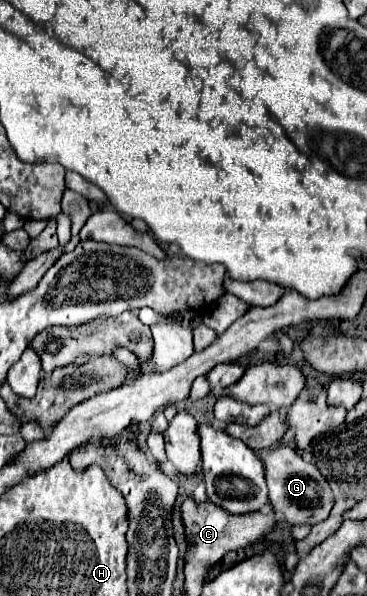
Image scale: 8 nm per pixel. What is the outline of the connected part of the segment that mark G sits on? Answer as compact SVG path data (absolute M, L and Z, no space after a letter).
M282 444L260 452L266 484L268 484L268 498L270 506L278 516L284 516L290 524L318 524L326 520L334 506L334 494L326 482L326 478L318 472L318 468L310 462L304 462L296 450Z

